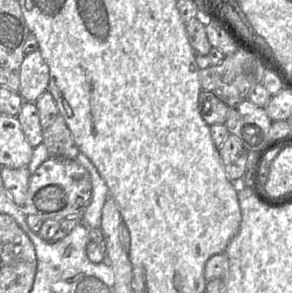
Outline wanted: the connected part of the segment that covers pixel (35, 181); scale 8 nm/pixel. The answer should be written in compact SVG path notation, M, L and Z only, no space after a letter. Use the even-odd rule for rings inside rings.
M49 157L31 175L25 204L26 213L42 220L53 218L81 218L92 199L92 182L89 172L75 159Z

